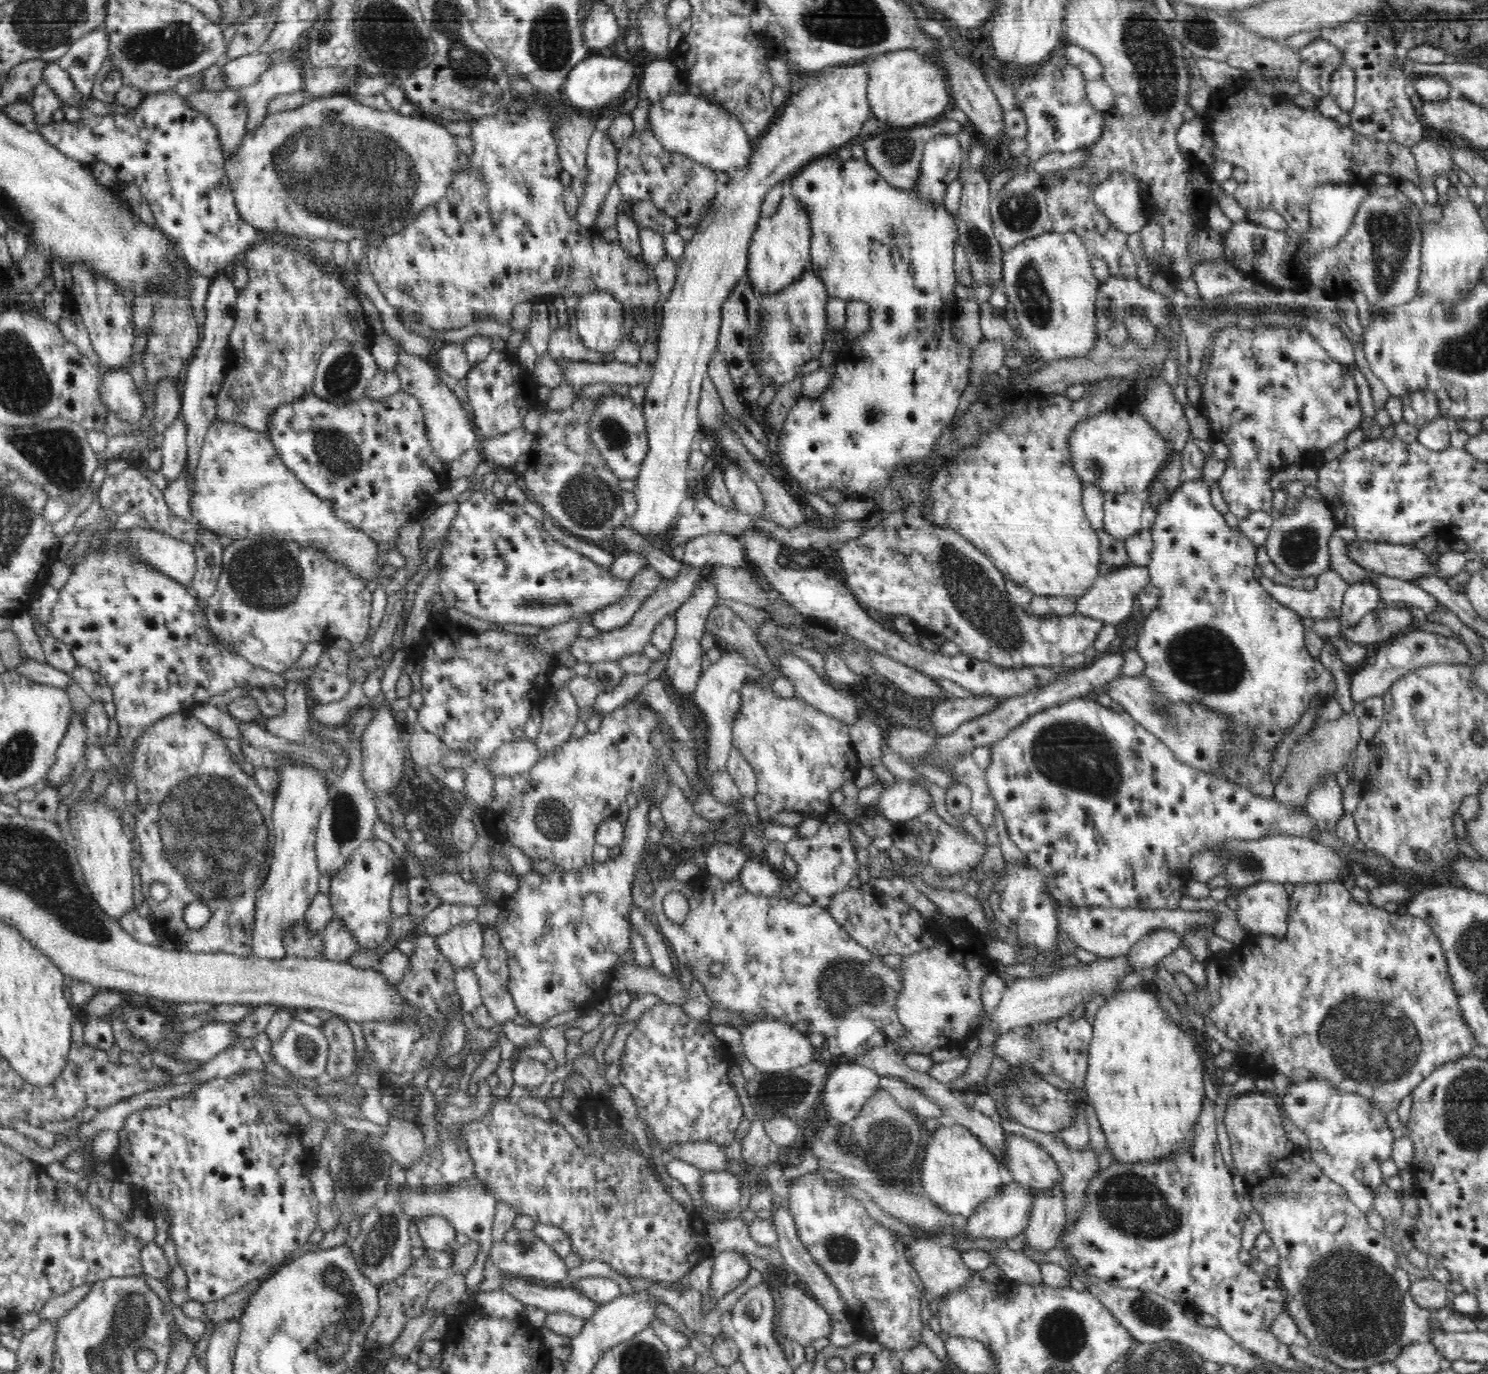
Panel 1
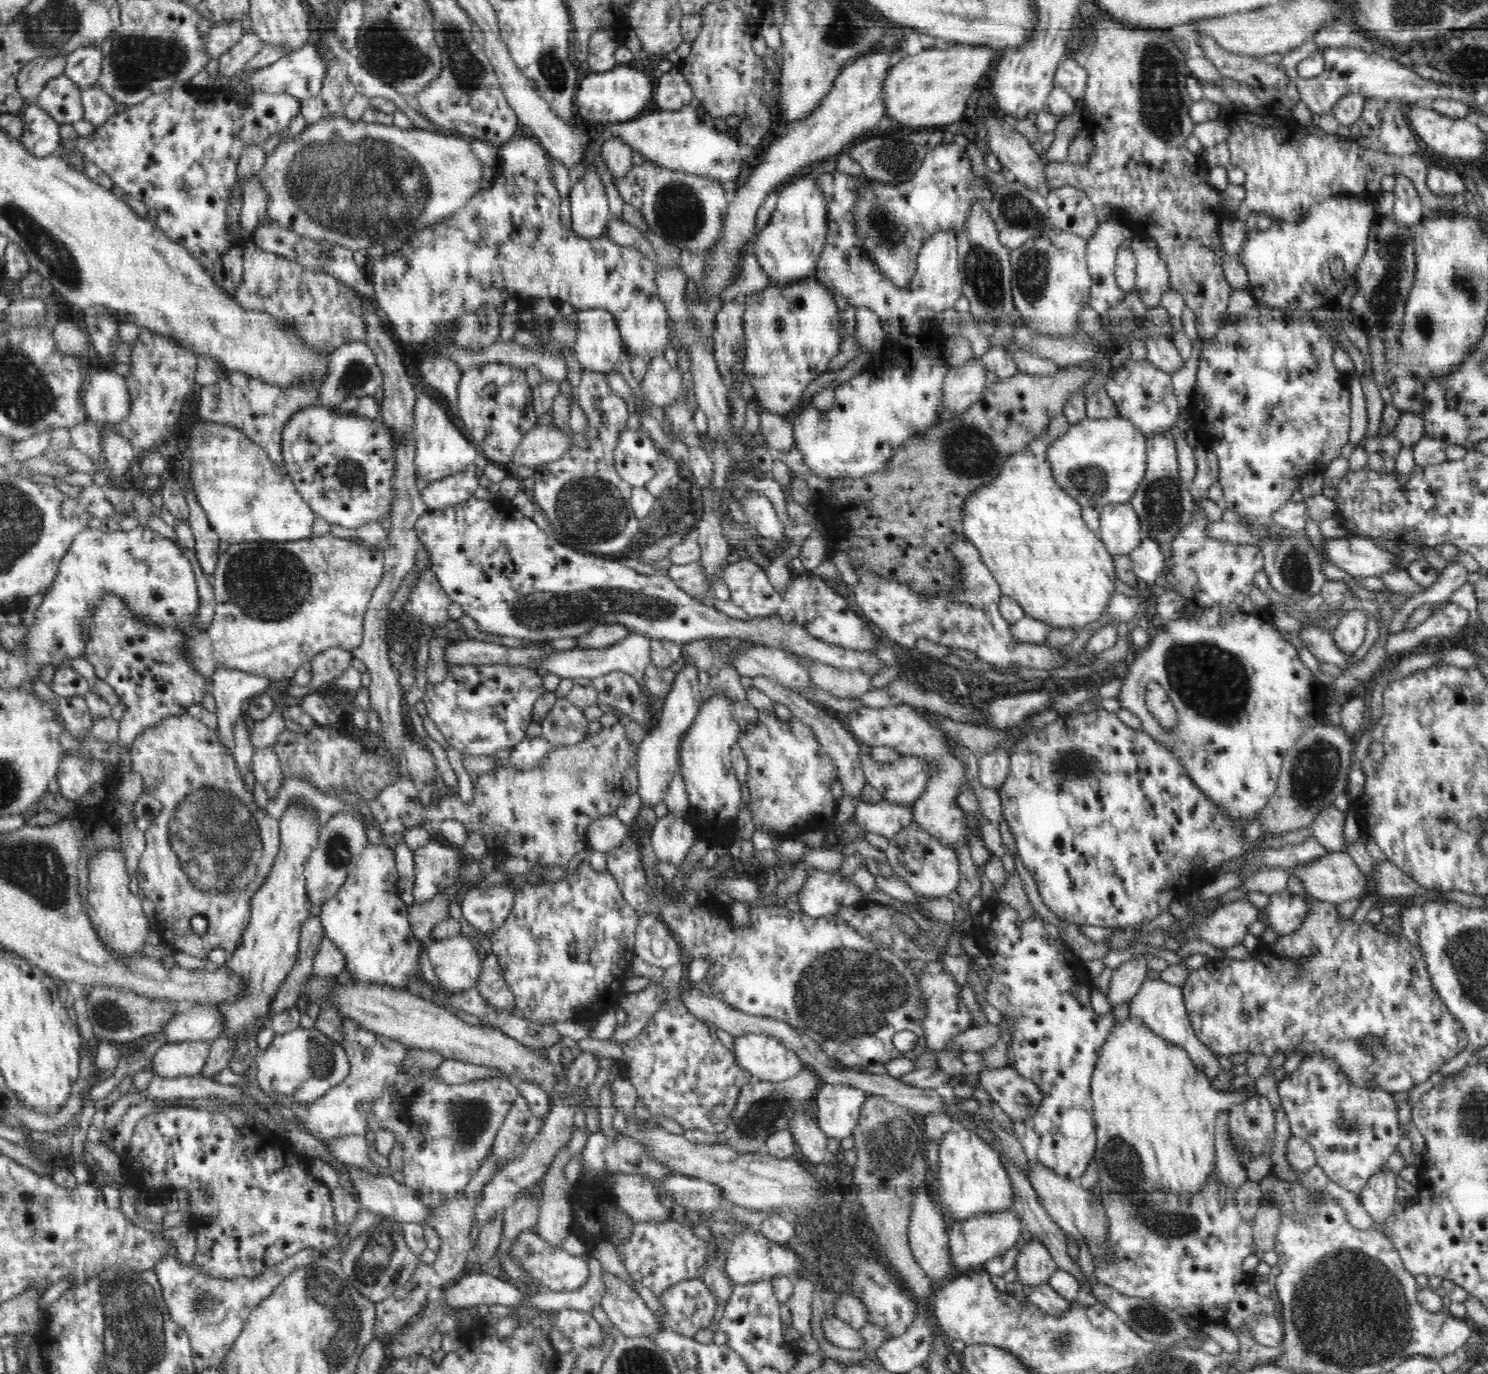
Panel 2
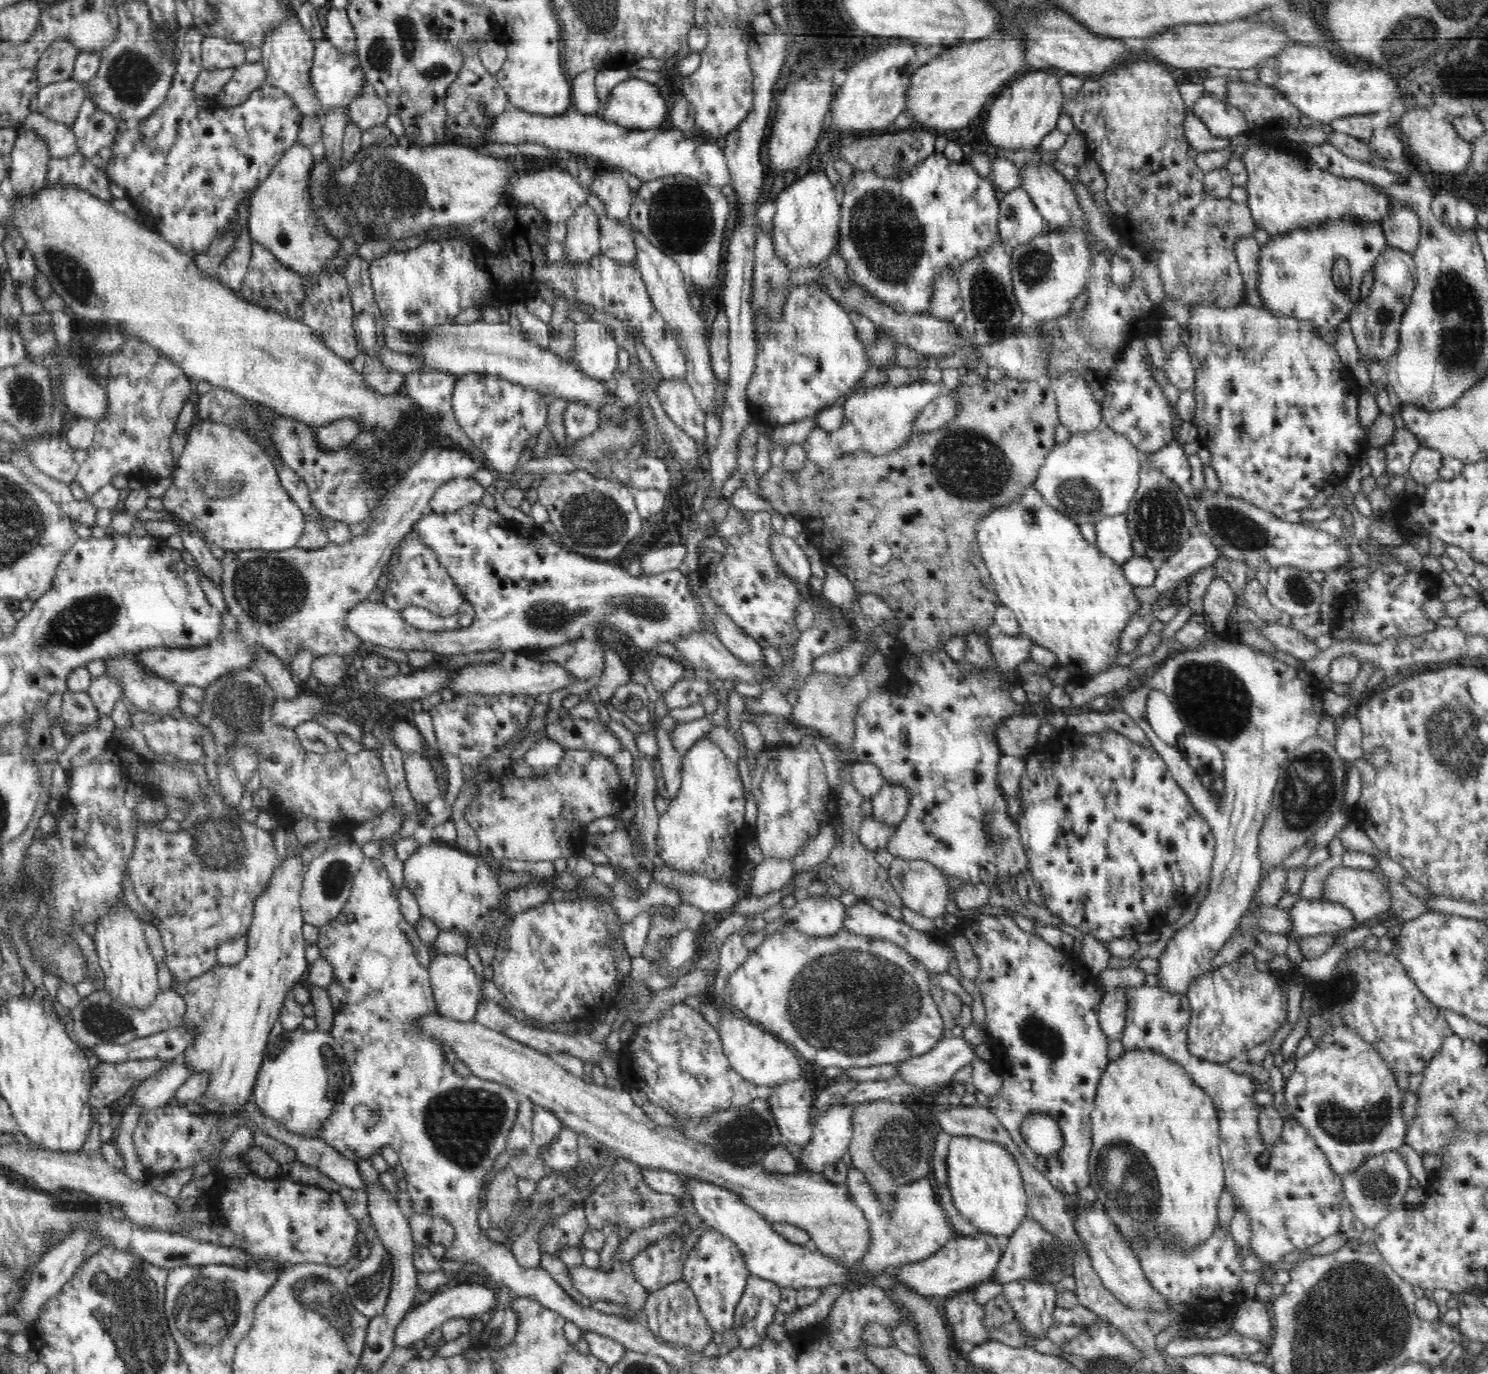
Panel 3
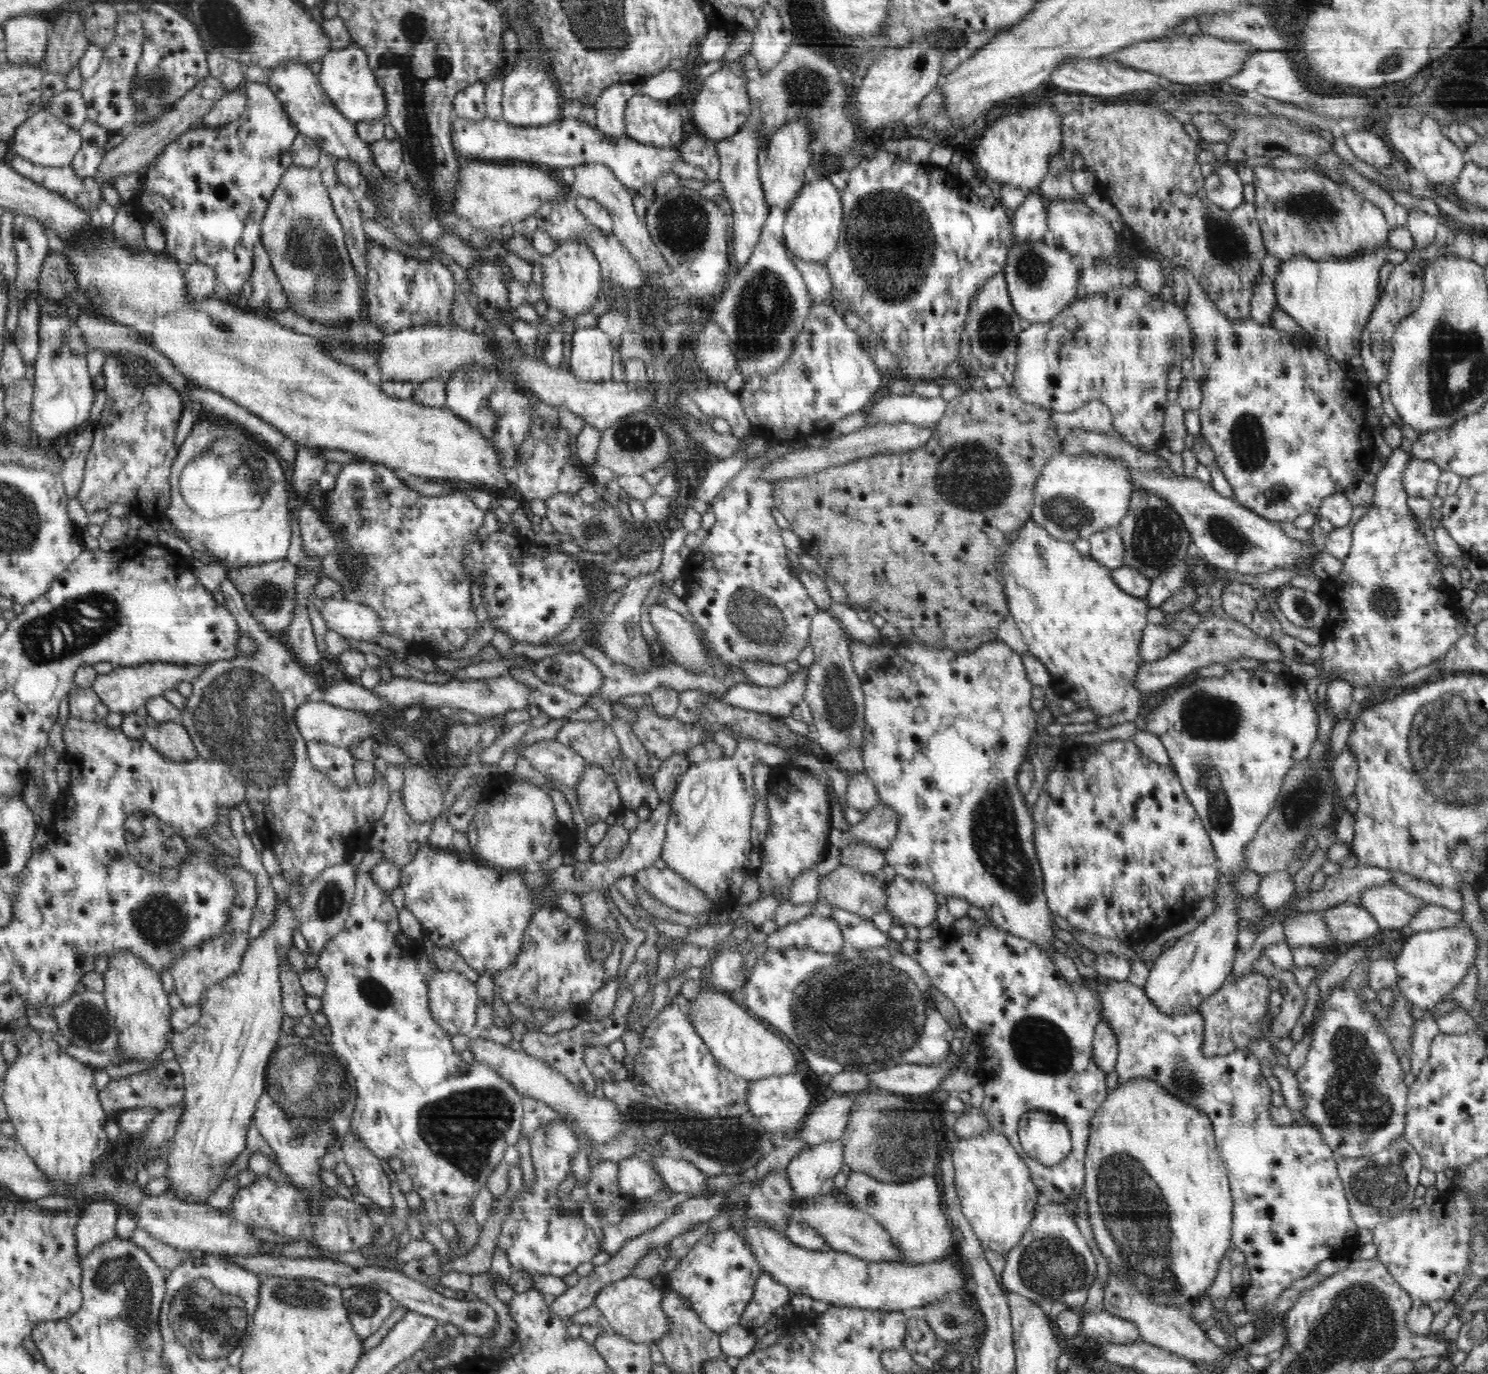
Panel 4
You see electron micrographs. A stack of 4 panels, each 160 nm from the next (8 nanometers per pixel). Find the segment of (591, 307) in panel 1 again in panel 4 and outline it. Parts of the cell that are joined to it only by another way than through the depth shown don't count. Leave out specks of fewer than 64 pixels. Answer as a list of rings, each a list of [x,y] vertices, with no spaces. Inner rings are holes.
[[[598,327],[578,328],[569,339],[570,357],[565,364],[582,381],[609,381],[612,378],[614,349],[610,337]]]

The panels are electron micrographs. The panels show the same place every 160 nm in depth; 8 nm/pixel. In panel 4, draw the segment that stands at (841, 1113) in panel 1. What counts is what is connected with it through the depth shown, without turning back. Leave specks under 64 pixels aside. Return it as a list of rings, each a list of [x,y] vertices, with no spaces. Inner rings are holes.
[[[841,1140],[822,1142],[814,1148],[803,1148],[787,1168],[787,1177],[794,1189],[794,1198],[804,1201],[836,1192],[834,1177],[842,1172],[844,1145]]]

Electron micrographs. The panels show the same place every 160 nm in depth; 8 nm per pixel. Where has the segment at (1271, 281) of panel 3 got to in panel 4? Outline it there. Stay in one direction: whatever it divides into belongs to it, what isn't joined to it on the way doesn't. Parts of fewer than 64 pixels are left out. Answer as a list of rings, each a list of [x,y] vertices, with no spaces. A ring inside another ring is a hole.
[[[1388,244],[1372,252],[1365,252],[1348,258],[1324,259],[1316,262],[1302,255],[1280,261],[1274,293],[1277,306],[1289,314],[1304,331],[1314,337],[1315,345],[1334,357],[1338,362],[1348,364],[1360,352],[1360,335],[1372,316],[1379,296],[1384,292],[1380,287],[1380,268],[1390,262],[1399,265],[1408,260],[1408,254],[1392,249]]]

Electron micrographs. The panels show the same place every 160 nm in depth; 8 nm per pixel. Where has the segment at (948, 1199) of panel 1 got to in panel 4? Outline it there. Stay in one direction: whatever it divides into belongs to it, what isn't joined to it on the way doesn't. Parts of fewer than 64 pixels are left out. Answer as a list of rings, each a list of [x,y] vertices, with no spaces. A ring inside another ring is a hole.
[[[991,1129],[973,1138],[959,1139],[956,1145],[950,1147],[950,1152],[955,1169],[955,1187],[961,1200],[961,1211],[969,1220],[981,1246],[1005,1256],[1010,1249],[1018,1246],[1018,1242],[1026,1234],[1040,1204],[1037,1186],[1034,1186],[1032,1182],[1028,1166],[1006,1136]]]

